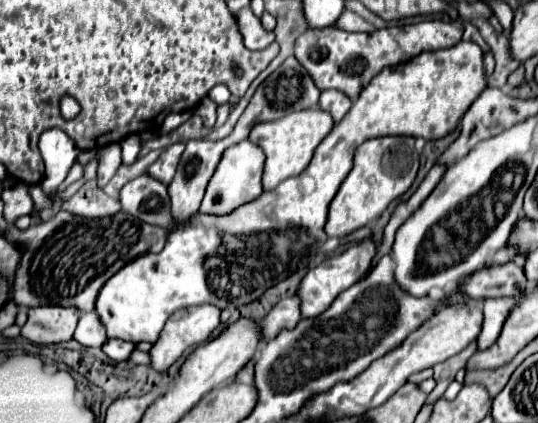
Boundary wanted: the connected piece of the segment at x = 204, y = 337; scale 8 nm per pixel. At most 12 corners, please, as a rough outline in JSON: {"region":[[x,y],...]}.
{"region":[[220,309],[176,311],[148,351],[150,367],[166,373],[186,349],[208,341]]}

